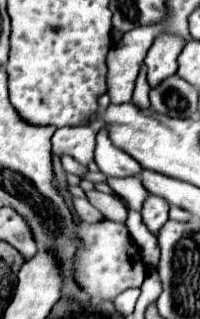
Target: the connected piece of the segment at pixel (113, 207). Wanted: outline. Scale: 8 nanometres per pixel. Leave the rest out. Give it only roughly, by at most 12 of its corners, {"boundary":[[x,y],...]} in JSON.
{"boundary":[[87,190],[85,196],[105,218],[127,220],[115,196]]}

